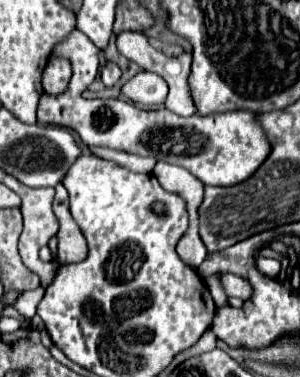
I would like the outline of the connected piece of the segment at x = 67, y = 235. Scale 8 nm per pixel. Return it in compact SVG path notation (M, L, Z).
M59 184L59 186L55 186L55 192L57 194L55 194L55 202L53 202L53 212L59 220L57 260L59 260L59 264L69 264L69 262L83 260L87 256L87 244L85 244L85 238L83 238L79 226L75 224L75 220L69 212L67 190L65 190L63 184Z

